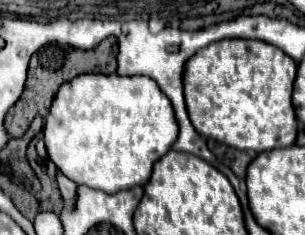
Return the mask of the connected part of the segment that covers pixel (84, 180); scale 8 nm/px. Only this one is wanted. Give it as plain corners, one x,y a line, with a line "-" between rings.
77,75
59,87
43,125
47,159
53,161
57,169
77,185
89,185
91,189
101,189
105,193
145,185
145,181
149,181
153,163
171,149
177,135
179,127
171,101
161,93
151,77
143,75

